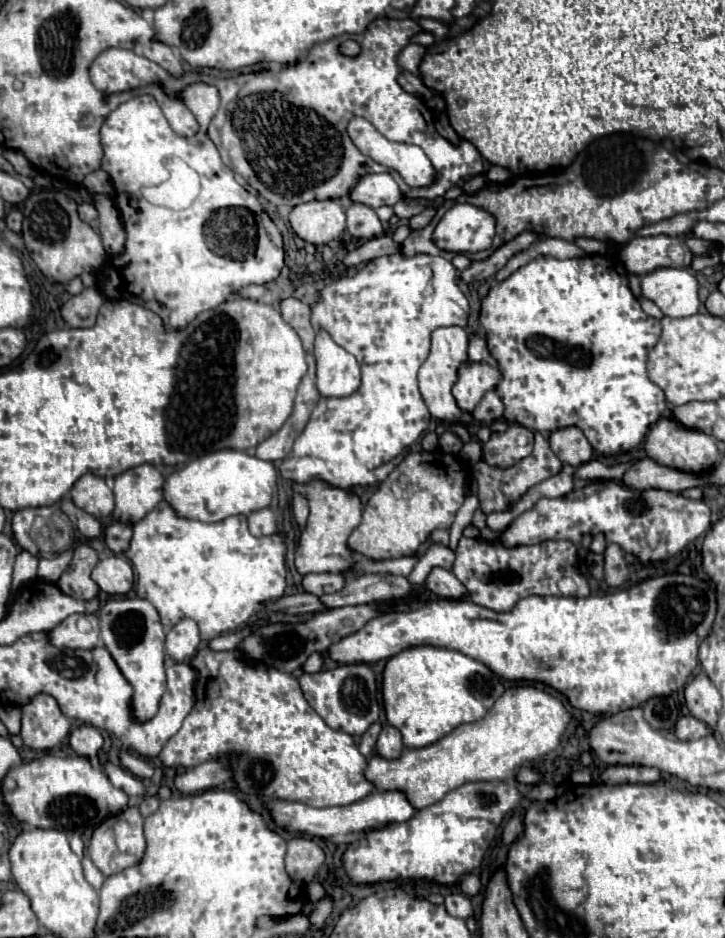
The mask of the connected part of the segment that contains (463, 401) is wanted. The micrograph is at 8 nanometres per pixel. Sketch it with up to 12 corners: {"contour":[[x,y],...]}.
{"contour":[[468,361],[452,389],[458,407],[474,411],[500,381],[488,361]]}

